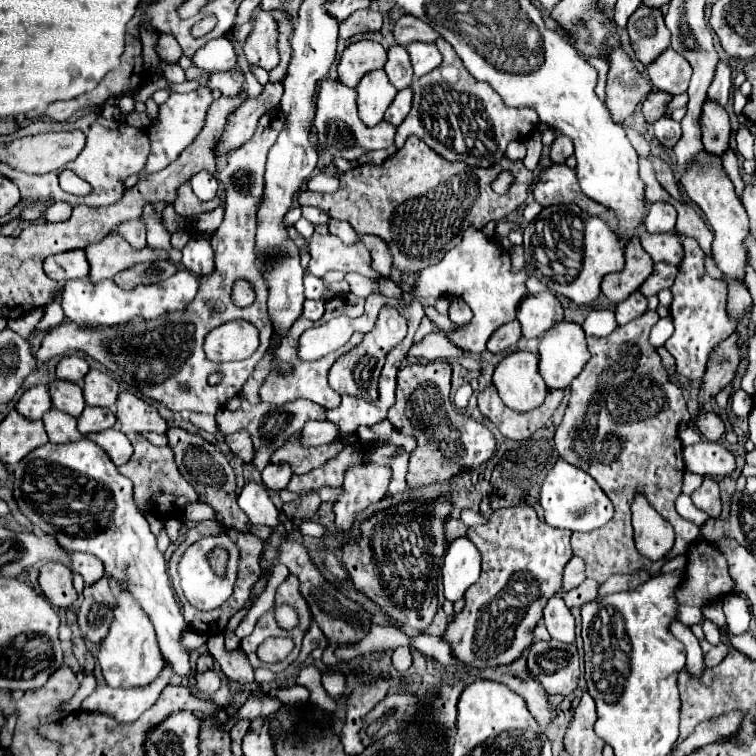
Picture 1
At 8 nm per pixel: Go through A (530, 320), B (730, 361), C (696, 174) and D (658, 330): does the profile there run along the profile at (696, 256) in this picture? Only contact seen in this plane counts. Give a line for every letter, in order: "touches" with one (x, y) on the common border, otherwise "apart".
A: apart
B: touches (713, 352)
C: touches (727, 302)
D: touches (673, 329)

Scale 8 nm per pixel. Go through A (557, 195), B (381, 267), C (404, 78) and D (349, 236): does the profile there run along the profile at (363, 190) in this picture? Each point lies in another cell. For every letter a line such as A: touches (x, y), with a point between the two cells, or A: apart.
A: touches (531, 187)
B: touches (384, 243)
C: apart
D: touches (348, 223)

